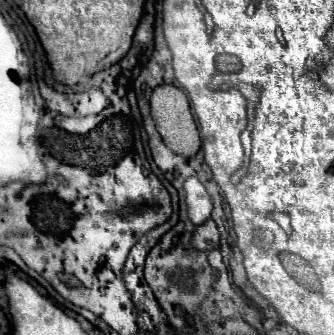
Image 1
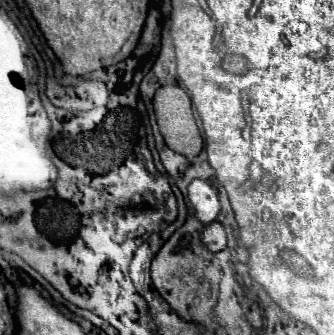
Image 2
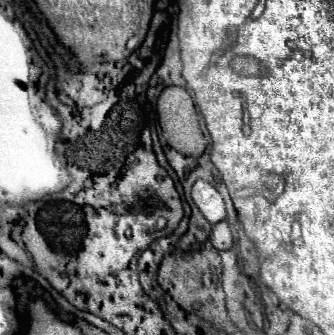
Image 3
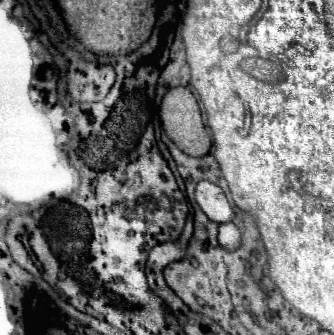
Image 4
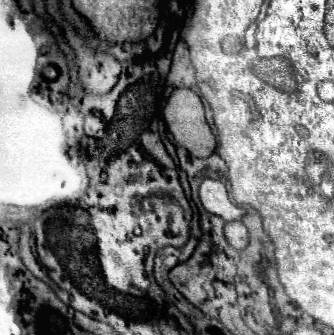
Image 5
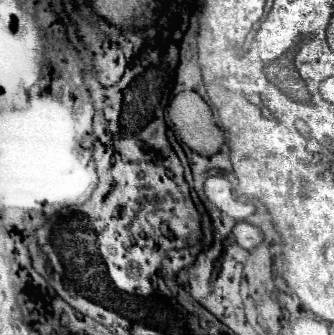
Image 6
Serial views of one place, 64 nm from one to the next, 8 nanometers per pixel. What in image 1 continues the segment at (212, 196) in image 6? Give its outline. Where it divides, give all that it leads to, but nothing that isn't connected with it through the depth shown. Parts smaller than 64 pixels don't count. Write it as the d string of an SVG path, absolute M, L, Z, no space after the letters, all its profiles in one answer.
M188 178L184 182L184 194L186 194L186 206L188 206L188 218L194 226L204 224L210 218L212 212L212 200L206 188L198 178Z

